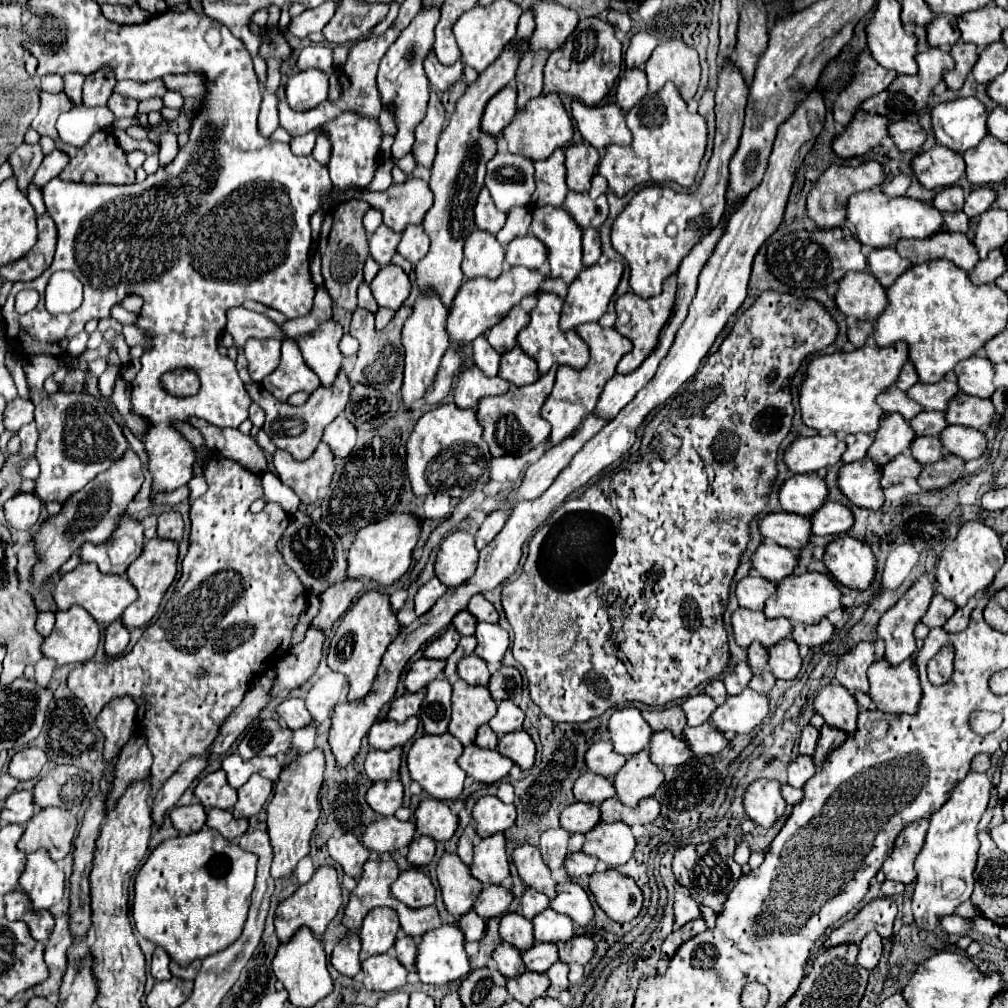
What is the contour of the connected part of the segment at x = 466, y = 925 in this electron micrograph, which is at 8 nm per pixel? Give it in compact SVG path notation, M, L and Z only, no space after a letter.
M474 910L464 914L460 918L458 926L464 932L466 940L482 940L486 936L486 920L482 916L478 916Z

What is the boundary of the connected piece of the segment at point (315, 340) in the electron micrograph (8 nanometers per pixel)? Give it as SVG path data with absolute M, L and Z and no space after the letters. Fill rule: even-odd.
M332 320L320 324L320 328L316 328L316 332L310 332L308 336L306 334L296 336L306 364L316 372L322 386L326 388L334 384L344 362L344 356L338 348L340 338L342 326Z

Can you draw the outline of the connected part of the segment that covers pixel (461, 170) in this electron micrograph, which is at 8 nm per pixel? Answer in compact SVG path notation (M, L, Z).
M512 40L506 44L502 54L496 58L494 64L490 64L488 70L484 70L474 84L470 84L464 92L464 96L456 104L456 112L452 114L450 122L440 134L438 140L438 154L432 166L432 178L430 178L430 190L434 194L434 206L426 212L422 228L430 236L430 252L426 258L422 258L416 264L416 284L420 288L420 294L436 294L446 308L450 308L456 292L462 286L464 272L462 272L462 244L470 232L474 232L474 206L476 198L484 186L486 176L486 162L496 154L496 142L500 136L492 136L482 130L482 114L488 104L488 100L508 86L516 70L522 62L520 52L520 40Z

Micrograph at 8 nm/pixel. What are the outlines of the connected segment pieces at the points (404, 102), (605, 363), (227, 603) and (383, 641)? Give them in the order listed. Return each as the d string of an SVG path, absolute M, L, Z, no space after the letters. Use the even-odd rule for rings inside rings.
M422 6L416 18L402 30L398 40L388 48L384 54L384 60L380 62L380 72L378 72L378 82L380 82L380 96L382 104L396 104L396 118L398 118L398 132L391 153L396 159L400 159L406 154L410 154L414 144L414 128L416 124L424 118L424 108L428 104L428 78L424 74L424 58L432 52L434 48L434 26L438 24L440 18L440 8L436 6Z
M598 322L580 324L576 328L576 332L590 346L590 362L582 370L574 370L570 366L558 368L554 390L550 392L550 396L542 408L542 416L552 424L552 432L550 432L552 444L558 444L560 440L564 440L570 432L574 432L578 428L582 418L592 412L592 408L596 406L596 402L600 398L604 384L614 376L616 364L620 362L620 358L624 354L628 354L632 350L632 342L626 336L618 334L614 328L604 328Z
M212 456L210 460L204 462L202 466L204 470L204 478L208 482L208 492L204 496L200 496L198 500L192 502L192 508L190 508L190 522L192 522L192 530L190 530L190 546L188 546L188 552L186 552L186 558L182 560L182 576L180 580L176 582L176 592L172 594L172 598L168 600L164 612L160 614L160 618L148 626L142 634L142 638L136 642L136 646L120 656L120 658L114 658L114 660L108 660L108 662L84 662L84 664L78 664L70 676L68 676L68 688L74 692L76 698L80 698L86 708L90 710L90 716L96 718L100 714L100 710L114 698L124 698L124 696L130 696L134 700L134 704L138 706L138 716L136 716L136 722L138 722L138 728L142 732L142 736L146 738L146 744L154 756L154 764L152 764L152 772L150 772L150 796L148 796L148 804L152 804L156 792L160 790L160 786L172 776L176 774L176 770L186 762L190 760L192 756L202 756L204 750L208 750L208 746L212 744L212 740L216 738L216 732L220 728L220 724L228 718L228 714L242 702L246 690L248 690L248 684L250 680L256 676L256 674L262 674L264 670L270 670L274 668L280 658L292 648L292 634L294 634L294 628L298 624L298 618L306 606L306 590L304 586L300 584L298 576L286 566L286 562L282 560L278 548L276 548L276 542L282 538L286 526L288 526L288 520L290 516L278 506L278 504L272 504L268 502L266 508L260 512L260 514L252 514L250 512L250 504L252 500L258 500L264 496L264 490L262 490L262 480L258 474L250 472L248 468L244 468L242 464L234 462L234 460L228 460L224 456ZM198 670L204 670L204 676L198 676Z
M366 592L358 598L358 602L342 616L340 626L336 628L336 634L330 642L328 648L328 666L334 672L340 672L348 678L350 682L350 690L348 690L348 702L356 702L362 700L376 678L376 672L380 668L382 656L386 652L386 648L390 646L390 642L398 636L400 632L400 624L390 608L388 596L380 594L380 592Z

